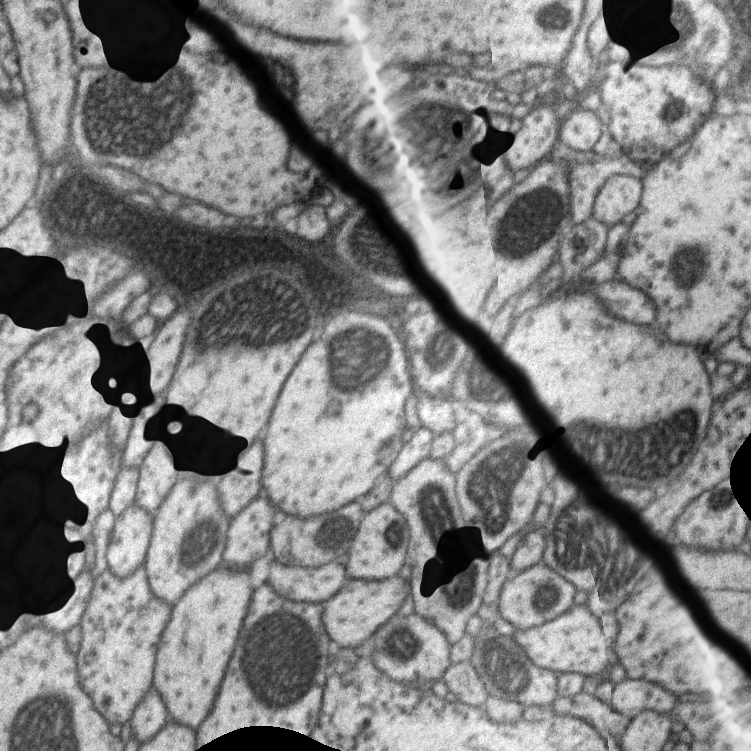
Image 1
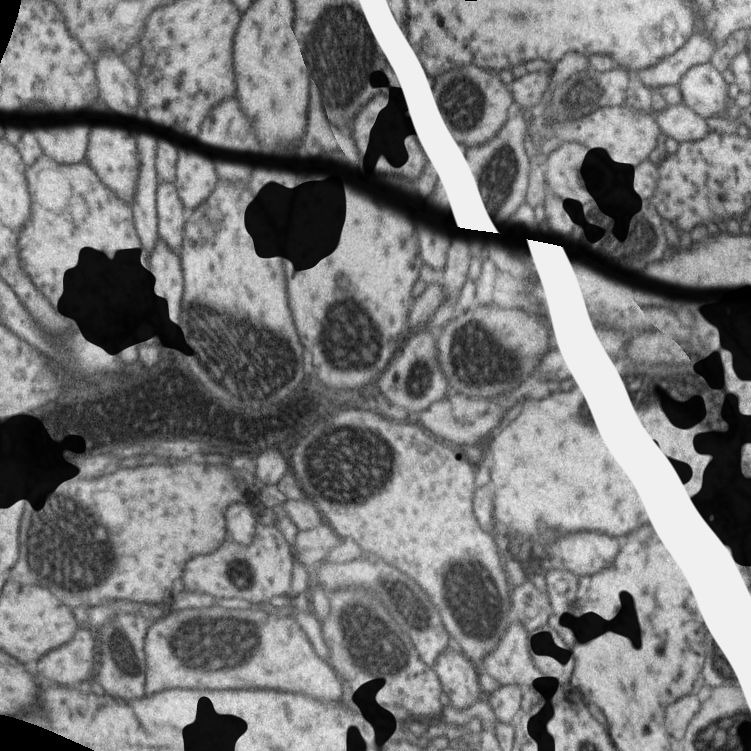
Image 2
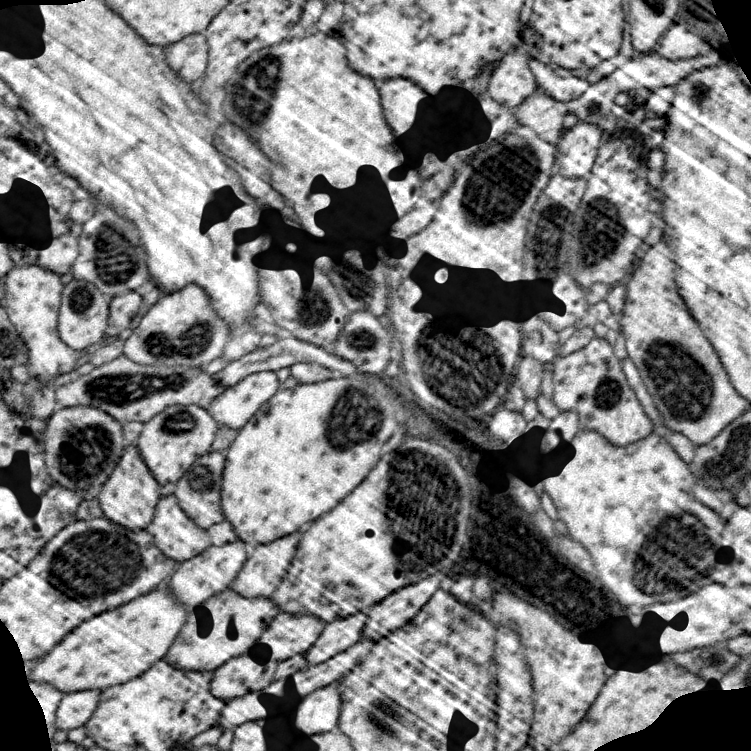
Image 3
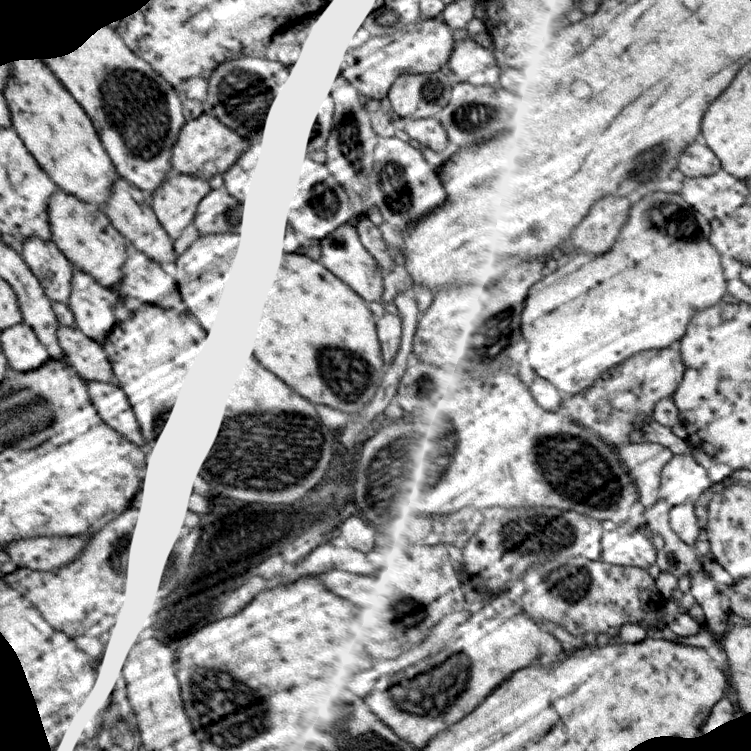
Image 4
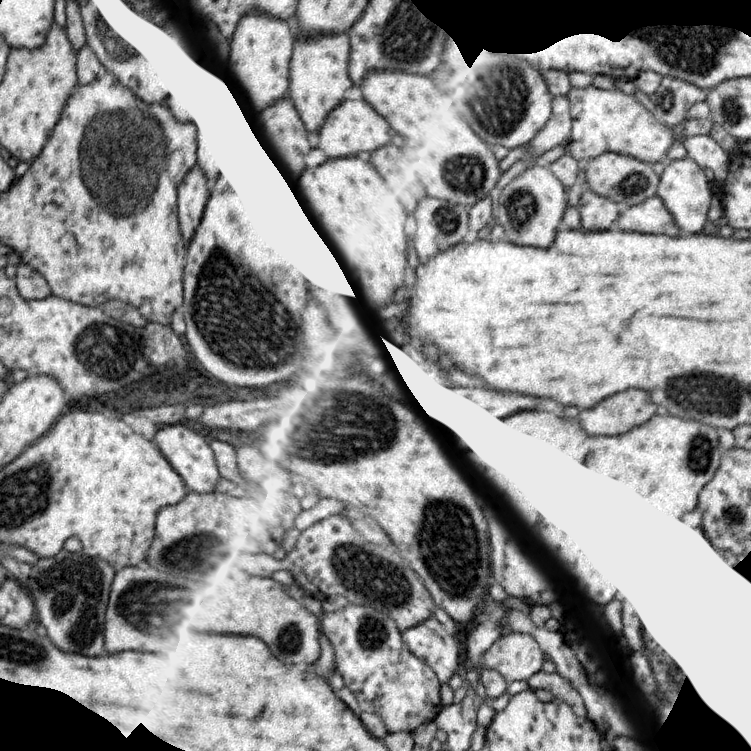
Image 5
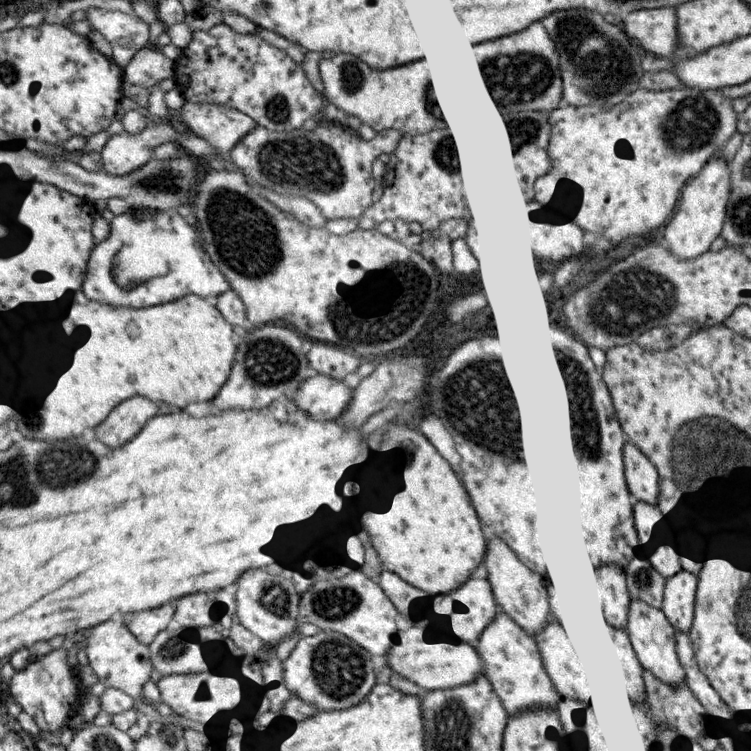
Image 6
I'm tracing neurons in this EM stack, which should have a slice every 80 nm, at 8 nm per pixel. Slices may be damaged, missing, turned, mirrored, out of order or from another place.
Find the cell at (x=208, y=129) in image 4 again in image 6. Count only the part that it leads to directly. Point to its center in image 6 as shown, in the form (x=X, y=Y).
(x=437, y=661)

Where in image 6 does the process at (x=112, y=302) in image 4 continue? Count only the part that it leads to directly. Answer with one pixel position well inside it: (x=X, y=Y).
(x=606, y=590)

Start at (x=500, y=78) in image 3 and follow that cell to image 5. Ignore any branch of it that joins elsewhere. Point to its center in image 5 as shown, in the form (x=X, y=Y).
(x=514, y=656)

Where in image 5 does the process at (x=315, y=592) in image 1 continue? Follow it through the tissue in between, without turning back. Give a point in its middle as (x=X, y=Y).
(x=353, y=127)

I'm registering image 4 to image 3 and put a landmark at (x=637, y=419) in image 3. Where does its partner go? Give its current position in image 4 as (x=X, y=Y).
(x=388, y=640)

